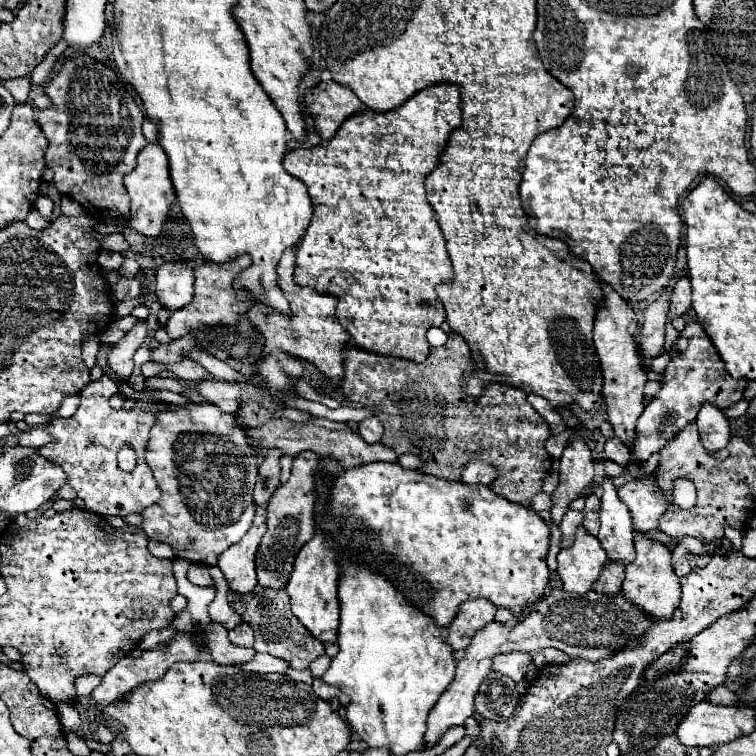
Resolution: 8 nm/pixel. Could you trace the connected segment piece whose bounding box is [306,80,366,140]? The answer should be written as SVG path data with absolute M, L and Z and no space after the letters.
M330 80L322 82L306 94L306 104L316 120L316 128L322 140L332 140L336 130L354 114L360 114L364 104L356 98L350 88Z

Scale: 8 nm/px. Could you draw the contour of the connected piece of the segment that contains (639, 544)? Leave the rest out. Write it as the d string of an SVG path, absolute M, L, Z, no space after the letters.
M634 532L636 560L626 566L626 578L622 582L622 594L638 606L652 620L670 620L680 604L680 584L670 564L670 550L656 540L648 540L644 534Z

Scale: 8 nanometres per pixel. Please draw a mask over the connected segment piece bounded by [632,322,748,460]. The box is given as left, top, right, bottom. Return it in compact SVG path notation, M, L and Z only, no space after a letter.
M690 322L680 332L680 338L672 348L672 358L668 368L664 370L660 392L638 418L638 426L636 426L638 436L632 456L638 460L648 460L650 454L660 452L662 444L666 444L666 438L662 440L662 434L664 436L678 434L686 424L696 420L700 406L706 402L716 404L716 408L728 408L730 404L742 400L746 386L748 380L734 380L732 376L728 376L728 372L724 370L724 362L716 354L712 342L708 342L704 328L700 328L696 322Z

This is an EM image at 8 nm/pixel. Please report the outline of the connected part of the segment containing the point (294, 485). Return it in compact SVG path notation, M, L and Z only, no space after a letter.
M300 452L294 458L292 464L292 476L286 484L282 484L270 498L268 506L266 506L266 524L268 530L258 546L256 552L256 574L258 574L258 584L266 590L266 588L274 588L274 590L284 590L288 580L290 580L290 572L294 568L294 560L296 554L300 552L300 548L314 538L316 534L316 524L314 524L314 474L316 468L320 464L320 458L314 452Z

